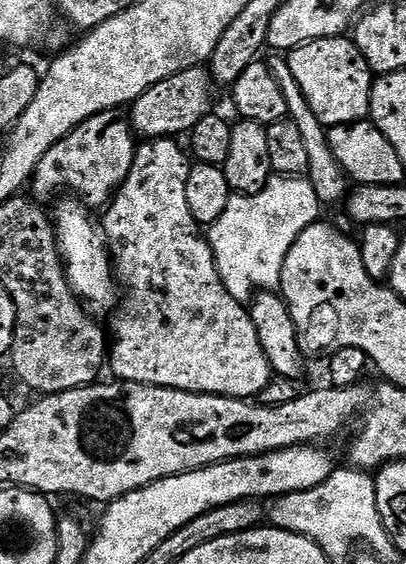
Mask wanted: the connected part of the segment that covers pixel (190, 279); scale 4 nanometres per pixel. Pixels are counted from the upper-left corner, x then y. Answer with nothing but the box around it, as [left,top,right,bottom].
[100,138,272,398]

